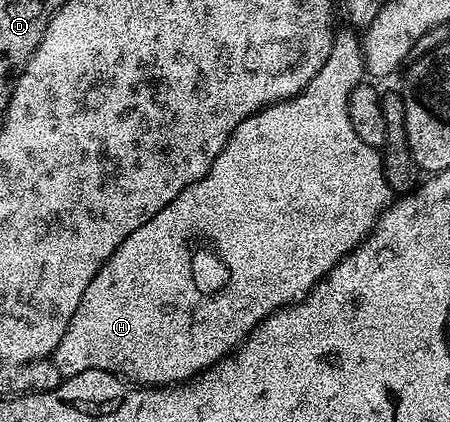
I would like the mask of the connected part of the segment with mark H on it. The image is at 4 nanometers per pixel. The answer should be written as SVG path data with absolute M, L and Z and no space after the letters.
M337 31L328 60L322 70L318 70L318 74L314 74L312 81L300 91L300 95L291 96L277 104L269 104L267 108L242 121L232 132L232 137L228 139L218 158L214 158L207 174L198 178L198 182L186 186L186 190L182 190L182 194L178 194L174 202L162 206L162 210L158 210L158 214L154 214L150 222L142 222L142 226L138 226L138 230L134 230L130 238L126 238L126 242L122 242L122 246L118 246L118 250L110 254L98 274L94 274L90 286L86 286L86 294L82 294L78 302L78 310L74 310L74 318L70 318L70 326L66 326L66 334L62 334L62 342L58 342L50 357L54 366L60 368L61 375L67 378L82 374L84 370L102 370L120 378L132 376L131 383L136 386L182 384L197 373L213 368L219 360L232 353L271 312L277 312L285 304L294 304L297 300L304 299L311 288L347 252L353 252L371 234L376 219L390 203L390 189L383 176L382 155L377 148L366 146L366 142L358 138L348 114L350 94L365 76L361 41L357 37L355 40L346 32Z

